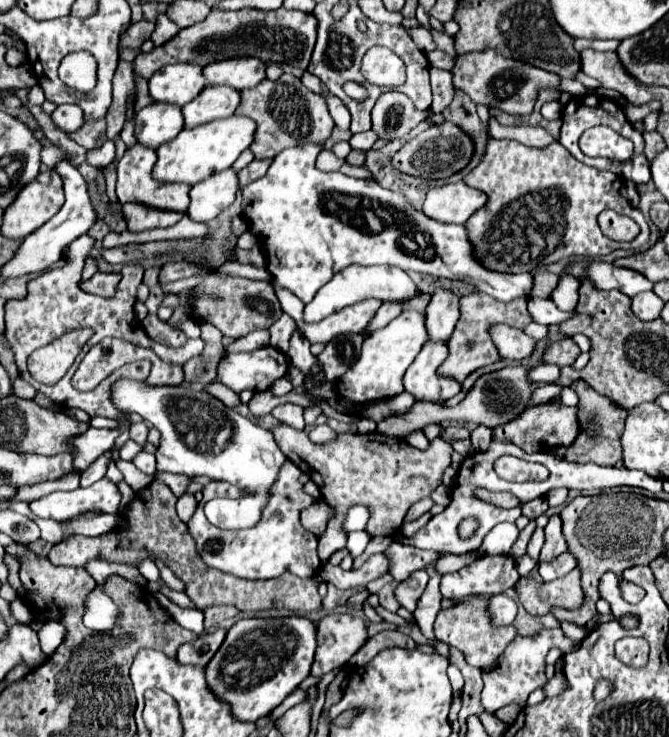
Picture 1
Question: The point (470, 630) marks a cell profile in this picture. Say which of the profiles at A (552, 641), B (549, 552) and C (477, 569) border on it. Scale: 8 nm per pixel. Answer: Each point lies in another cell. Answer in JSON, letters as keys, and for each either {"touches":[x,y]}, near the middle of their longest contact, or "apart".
{"A":{"touches":[500,653]},"B":"apart","C":{"touches":[472,595]}}

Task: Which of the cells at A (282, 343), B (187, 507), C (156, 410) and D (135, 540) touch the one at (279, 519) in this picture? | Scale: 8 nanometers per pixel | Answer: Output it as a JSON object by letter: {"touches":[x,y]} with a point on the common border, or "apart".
{"A":"apart","B":{"touches":[194,513]},"C":{"touches":[237,497]},"D":{"touches":[233,574]}}

